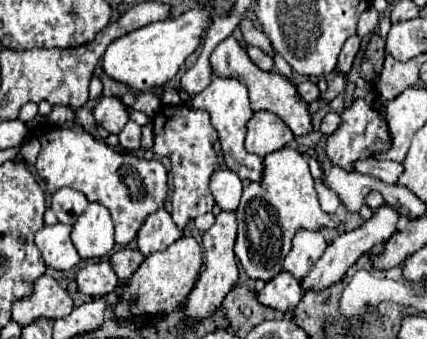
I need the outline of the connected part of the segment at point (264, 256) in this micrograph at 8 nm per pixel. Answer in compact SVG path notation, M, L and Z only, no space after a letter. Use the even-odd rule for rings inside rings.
M289 145L263 157L263 179L243 189L241 205L237 209L237 221L239 231L235 255L241 261L245 273L251 279L261 281L269 281L281 271L283 257L291 251L295 229L339 227L341 223L337 215L327 215L321 211L307 157Z

